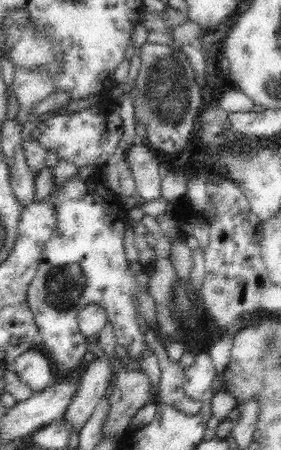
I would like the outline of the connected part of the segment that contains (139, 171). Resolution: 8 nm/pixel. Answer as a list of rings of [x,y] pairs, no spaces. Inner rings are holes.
[[[136,141],[127,149],[127,161],[134,177],[137,193],[146,202],[161,196],[160,171],[154,151],[145,142]]]

